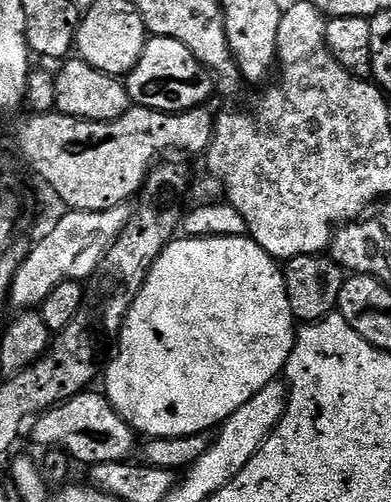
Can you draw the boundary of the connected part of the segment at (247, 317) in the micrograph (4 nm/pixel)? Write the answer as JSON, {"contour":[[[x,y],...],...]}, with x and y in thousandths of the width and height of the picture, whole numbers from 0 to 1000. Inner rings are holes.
{"contour":[[[639,470],[450,474],[376,544],[376,560],[304,661],[299,699],[271,727],[258,765],[289,817],[358,871],[529,865],[616,817],[647,785],[716,755],[754,687],[757,659],[724,534]]]}

